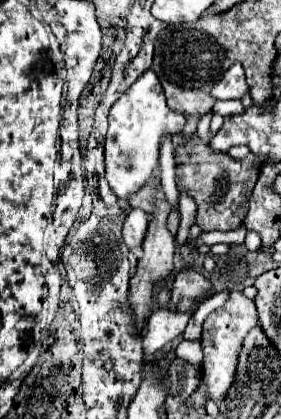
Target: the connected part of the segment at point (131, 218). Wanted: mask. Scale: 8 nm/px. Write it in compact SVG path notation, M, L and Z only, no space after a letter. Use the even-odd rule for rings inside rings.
M133 208L127 214L125 224L123 224L123 240L131 250L141 248L141 242L145 240L147 226L149 226L149 214L147 212L143 212L139 208Z

